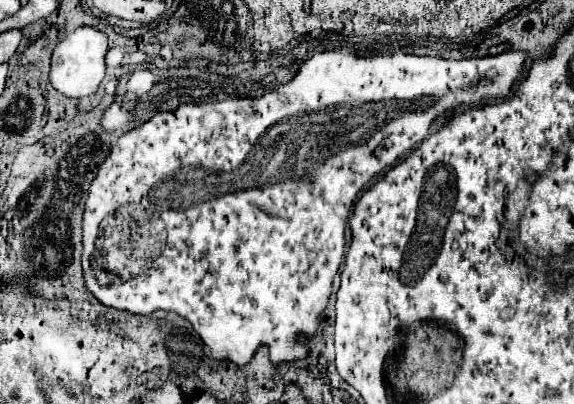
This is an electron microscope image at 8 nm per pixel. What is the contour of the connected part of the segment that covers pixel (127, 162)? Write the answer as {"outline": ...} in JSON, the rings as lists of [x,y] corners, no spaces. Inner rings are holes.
{"outline":[[[335,49],[313,55],[311,59],[307,59],[307,63],[303,63],[301,71],[295,75],[293,81],[289,81],[273,91],[267,91],[259,97],[225,99],[219,103],[203,103],[203,105],[179,105],[175,113],[173,111],[157,113],[153,119],[149,119],[141,127],[131,129],[117,141],[117,145],[111,149],[109,157],[99,165],[99,173],[97,173],[95,181],[91,183],[89,199],[85,205],[85,219],[83,219],[83,247],[85,247],[83,273],[85,273],[87,289],[101,303],[107,303],[109,307],[127,309],[127,311],[139,313],[139,315],[147,315],[155,309],[165,309],[165,311],[173,311],[173,313],[185,317],[187,321],[191,321],[191,325],[199,333],[199,337],[211,347],[211,353],[215,359],[231,359],[233,363],[245,365],[259,345],[269,347],[269,355],[275,365],[279,365],[281,361],[295,361],[295,359],[305,357],[307,345],[295,343],[295,337],[297,335],[309,337],[317,331],[319,315],[327,307],[333,280],[341,265],[343,253],[345,253],[347,219],[353,211],[353,203],[355,203],[357,195],[363,191],[363,187],[367,187],[367,183],[375,175],[385,171],[385,165],[393,167],[401,155],[411,153],[417,147],[417,143],[427,139],[429,129],[437,117],[461,107],[463,103],[467,103],[467,107],[473,107],[473,105],[481,105],[481,101],[485,101],[485,99],[507,99],[511,95],[515,81],[521,75],[521,69],[523,69],[523,63],[527,61],[527,57],[529,57],[527,51],[507,51],[501,55],[493,55],[493,57],[453,61],[453,59],[417,57],[417,55],[405,55],[405,53],[395,53],[395,55],[385,55],[385,57],[362,57],[346,53],[346,49]],[[383,137],[385,137],[383,153],[375,153],[375,149],[381,145]],[[133,201],[143,205],[145,209],[157,211],[159,215],[163,215],[163,219],[177,219],[177,225],[179,225],[177,227],[177,253],[175,253],[175,249],[171,249],[169,257],[163,257],[163,253],[169,245],[167,243],[169,233],[167,233],[165,221],[159,219],[157,213],[149,213],[141,207],[129,207],[129,211],[125,209],[115,215],[109,215],[109,213],[117,211],[121,205],[133,203]],[[97,249],[101,251],[101,263],[103,263],[105,271],[117,275],[117,279],[111,277],[109,283],[101,283],[101,279],[97,277],[97,271],[91,261],[91,257]]]}

